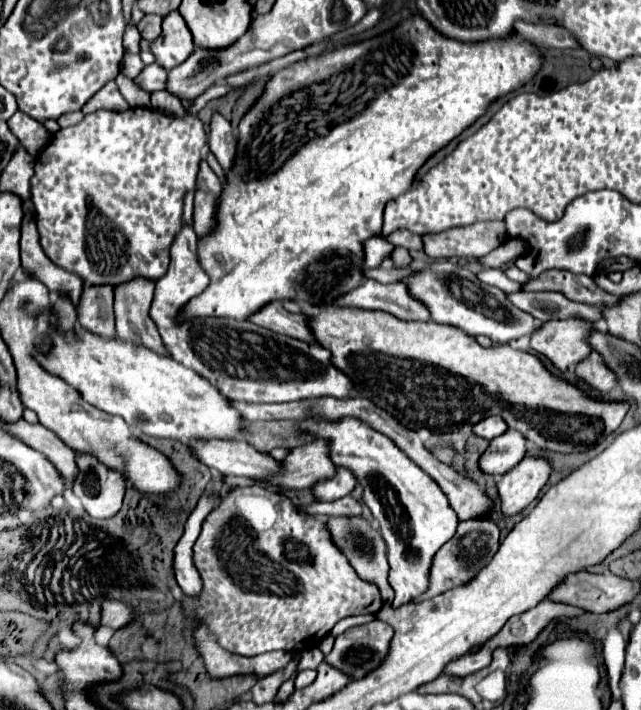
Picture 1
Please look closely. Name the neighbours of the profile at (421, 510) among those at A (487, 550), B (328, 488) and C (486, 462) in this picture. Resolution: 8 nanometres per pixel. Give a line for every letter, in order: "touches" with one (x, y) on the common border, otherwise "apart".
A: touches (431, 563)
B: touches (350, 471)
C: apart

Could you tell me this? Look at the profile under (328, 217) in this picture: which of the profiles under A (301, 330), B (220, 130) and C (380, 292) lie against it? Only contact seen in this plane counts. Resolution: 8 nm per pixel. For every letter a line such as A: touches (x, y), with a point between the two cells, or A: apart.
A: touches (264, 306)
B: touches (235, 151)
C: touches (348, 292)

